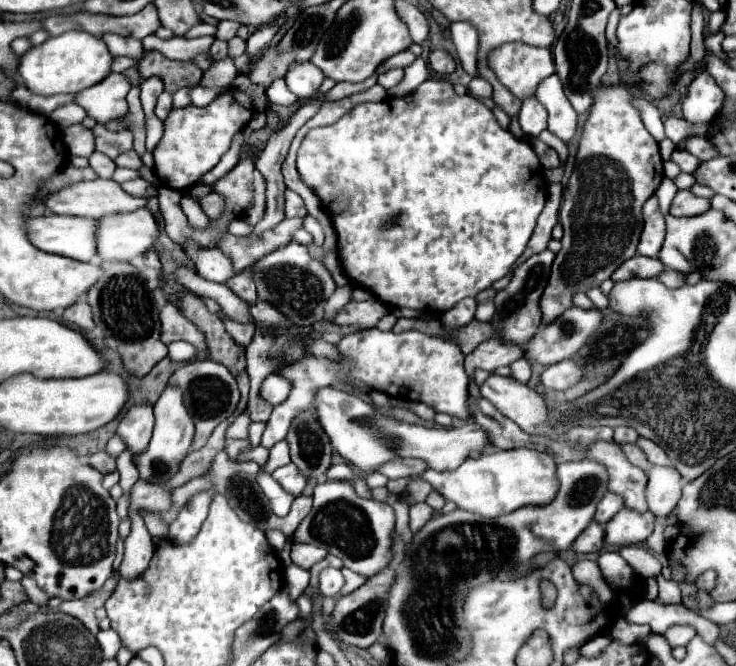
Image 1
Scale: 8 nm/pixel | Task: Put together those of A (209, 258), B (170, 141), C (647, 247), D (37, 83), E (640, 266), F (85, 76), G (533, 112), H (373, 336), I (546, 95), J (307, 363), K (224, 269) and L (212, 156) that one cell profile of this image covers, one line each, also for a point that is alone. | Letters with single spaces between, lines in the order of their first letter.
A K
B L
C
D F
E
G
H J
I

